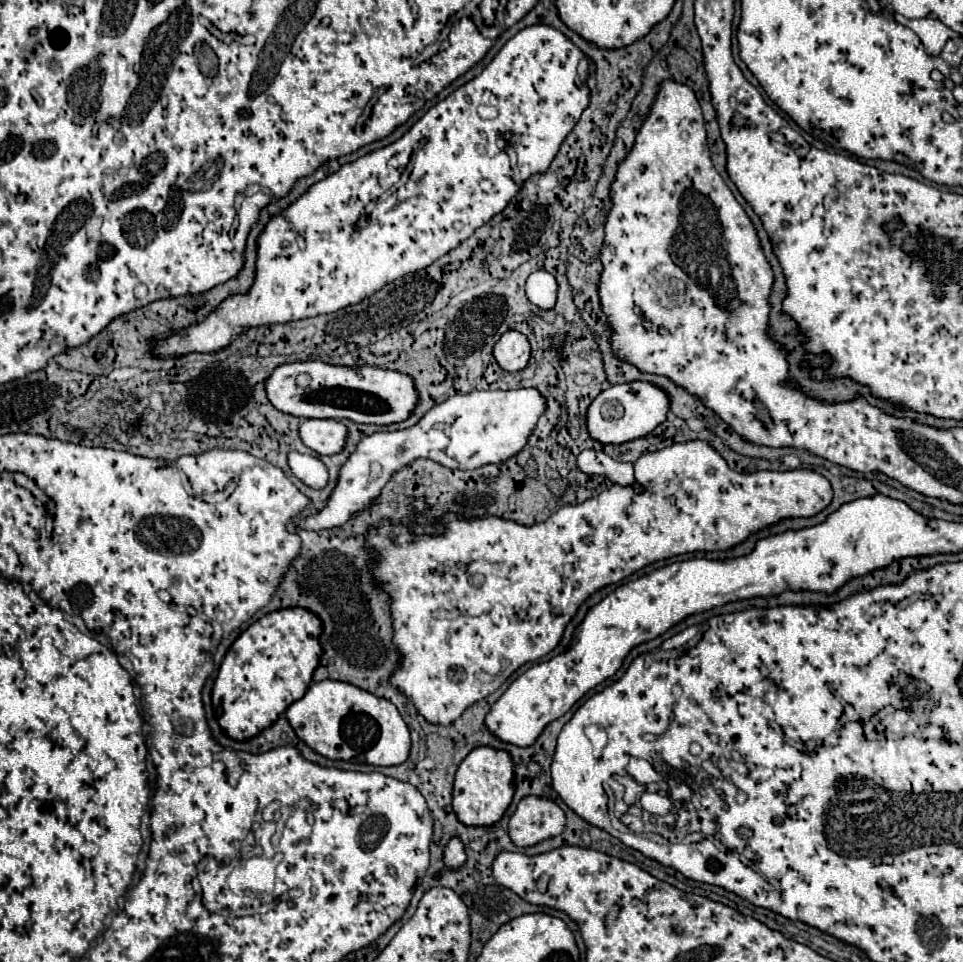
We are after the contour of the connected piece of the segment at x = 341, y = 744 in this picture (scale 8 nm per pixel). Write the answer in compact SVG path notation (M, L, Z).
M312 682L304 698L288 706L286 718L300 740L304 740L314 752L332 760L396 766L410 754L410 730L398 708L390 700L378 698L348 682Z

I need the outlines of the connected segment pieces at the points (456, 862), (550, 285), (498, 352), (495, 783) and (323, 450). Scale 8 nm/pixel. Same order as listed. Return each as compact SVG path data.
M452 836L444 848L444 864L446 868L450 870L458 870L462 868L466 862L466 850L464 850L464 844L458 836Z
M536 270L526 280L526 296L528 296L528 300L534 306L542 308L542 310L554 308L556 292L558 292L558 282L546 270Z
M506 332L494 346L494 358L506 372L518 372L526 368L530 360L530 342L522 332Z
M490 746L474 748L458 766L454 780L454 812L464 824L496 824L514 796L514 762L506 750L494 750Z
M302 420L300 424L302 442L318 454L338 454L346 446L348 428L338 420Z

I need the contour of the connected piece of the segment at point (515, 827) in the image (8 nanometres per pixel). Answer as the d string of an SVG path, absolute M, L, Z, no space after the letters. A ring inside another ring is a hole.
M526 796L520 800L516 812L512 814L508 832L514 844L518 848L524 848L562 834L564 826L566 816L554 800L540 796Z

